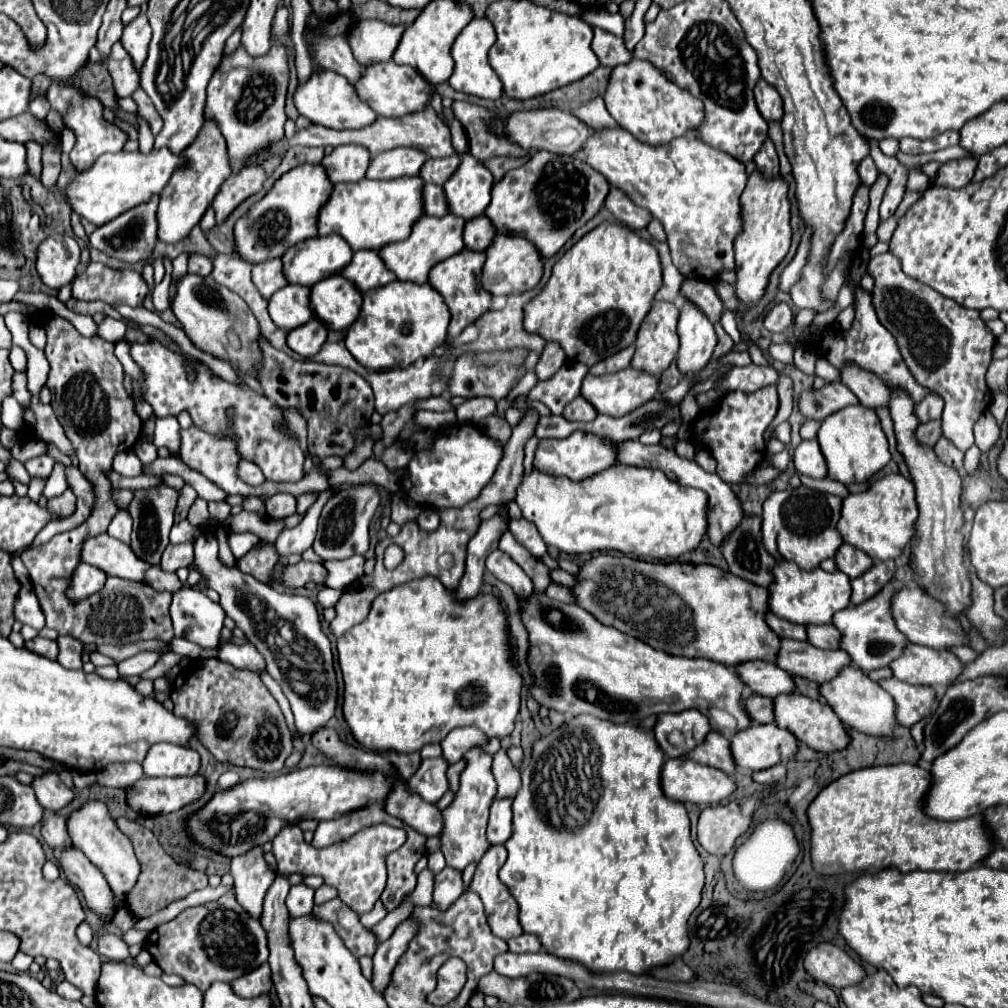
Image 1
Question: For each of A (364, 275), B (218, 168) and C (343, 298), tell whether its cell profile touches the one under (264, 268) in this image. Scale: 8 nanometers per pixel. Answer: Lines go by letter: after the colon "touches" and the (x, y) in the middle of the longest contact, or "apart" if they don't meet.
A: apart
B: apart
C: apart

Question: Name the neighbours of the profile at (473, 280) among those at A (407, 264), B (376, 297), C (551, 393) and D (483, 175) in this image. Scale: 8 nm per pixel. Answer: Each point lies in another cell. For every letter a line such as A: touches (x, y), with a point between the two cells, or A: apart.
A: touches (443, 260)
B: touches (448, 310)
C: apart
D: apart

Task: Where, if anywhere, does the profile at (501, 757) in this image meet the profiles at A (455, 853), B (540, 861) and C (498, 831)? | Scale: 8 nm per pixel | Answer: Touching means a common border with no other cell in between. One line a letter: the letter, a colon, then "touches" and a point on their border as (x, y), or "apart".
A: touches (494, 778)
B: touches (520, 783)
C: touches (502, 797)

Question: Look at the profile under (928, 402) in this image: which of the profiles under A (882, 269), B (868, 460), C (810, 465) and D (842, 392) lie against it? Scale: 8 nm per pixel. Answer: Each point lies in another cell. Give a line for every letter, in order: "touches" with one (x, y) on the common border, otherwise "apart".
A: touches (942, 398)
B: apart
C: apart
D: apart

